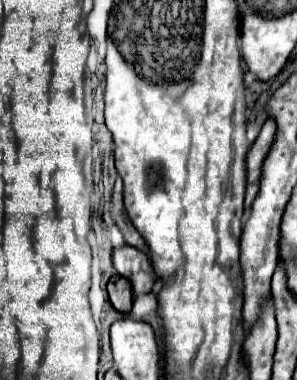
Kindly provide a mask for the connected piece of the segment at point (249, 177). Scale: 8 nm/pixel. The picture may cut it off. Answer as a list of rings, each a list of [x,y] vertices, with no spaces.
[[[266,120],[266,124],[262,126],[256,142],[252,144],[248,156],[246,156],[246,200],[244,200],[244,222],[250,214],[250,204],[254,202],[256,194],[258,194],[258,184],[260,184],[260,170],[262,170],[262,162],[270,150],[274,138],[274,124],[270,120]]]

